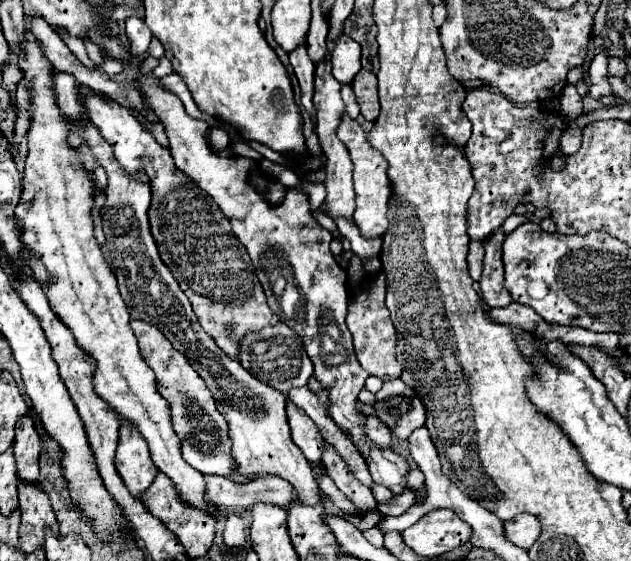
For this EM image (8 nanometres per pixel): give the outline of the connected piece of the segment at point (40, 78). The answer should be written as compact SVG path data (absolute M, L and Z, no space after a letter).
M30 31L26 33L22 49L24 53L18 57L18 67L26 79L32 81L32 123L22 177L22 197L20 205L16 207L16 217L24 229L22 241L26 247L30 247L26 251L30 257L30 267L40 279L56 315L60 315L60 319L70 327L80 347L98 361L94 373L94 391L110 407L114 407L120 417L140 427L140 433L148 441L154 465L174 481L180 497L192 507L208 509L214 513L216 507L202 499L202 473L192 469L182 459L180 439L170 425L166 399L156 389L154 371L140 355L138 339L130 329L130 315L120 297L114 271L100 253L100 243L94 237L94 223L90 215L94 205L94 189L88 175L84 173L82 161L66 145L70 129L64 123L64 117L56 105L56 95L52 91L52 63L44 57L38 41Z

